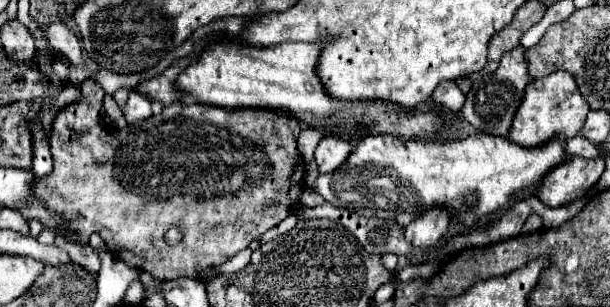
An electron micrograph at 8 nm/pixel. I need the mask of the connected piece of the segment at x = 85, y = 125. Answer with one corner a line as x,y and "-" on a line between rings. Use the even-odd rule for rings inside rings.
84,80
80,84
80,90
84,96
82,102
66,106
64,110
60,110
60,114
56,114
56,120
52,124
52,134
50,134
50,150
52,150
52,158
54,158
54,170
48,178
42,178
36,182
36,192
40,192
40,198
44,198
44,202
48,202
48,206
52,206
52,210
56,210
64,218
68,218
68,226
72,226
72,230
76,230
80,234
80,238
84,238
84,242
88,242
92,232
100,234
112,254
116,254
120,260
124,260
132,268
146,270
154,280
166,282
166,280
176,280
182,276
196,278
204,266
222,264
222,262
230,260
236,252
248,248
248,244
252,240
260,238
264,232
278,226
286,216
292,214
294,206
300,204
300,196
306,186
304,186
304,162
296,150
296,138
300,134
300,126
296,126
296,122
284,120
276,114
270,116
268,112
264,112
264,116
254,116
254,112
226,112
220,108
198,104
194,100
186,100
186,102
174,102
174,104
166,106
162,110
162,114
150,116
150,118
142,120
138,126
124,128
124,130
102,128
100,126
100,112
102,112
102,98
104,98
102,86
94,80
-
268,200
278,200
278,216
264,216
264,204
-
170,224
182,224
182,228
184,228
184,238
178,246
168,246
164,242
164,230

